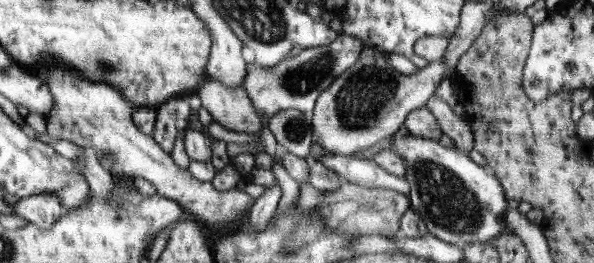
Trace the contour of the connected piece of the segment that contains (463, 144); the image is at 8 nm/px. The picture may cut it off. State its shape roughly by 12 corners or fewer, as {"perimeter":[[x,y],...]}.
{"perimeter":[[431,97],[425,108],[438,119],[442,134],[459,151],[475,148],[470,124],[442,98]]}

